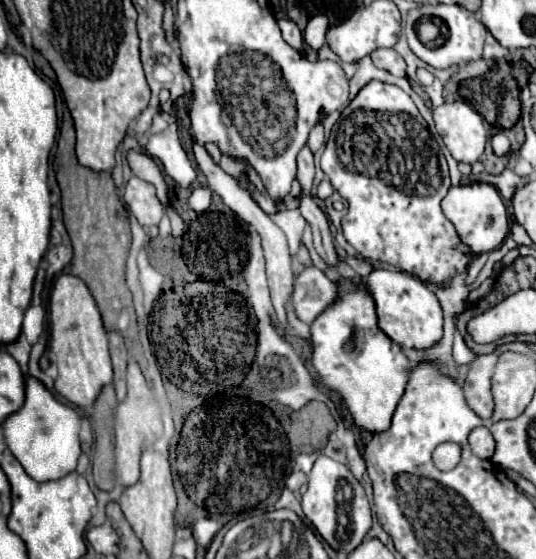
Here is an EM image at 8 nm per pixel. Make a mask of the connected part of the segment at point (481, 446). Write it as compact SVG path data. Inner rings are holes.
M483 426L475 428L471 434L469 434L469 444L471 444L471 450L475 456L479 456L481 460L489 460L495 452L495 440L491 436L491 432Z

